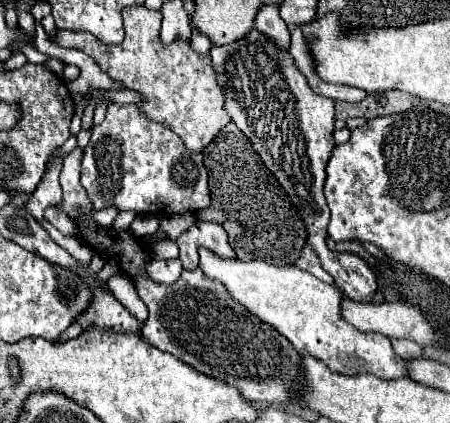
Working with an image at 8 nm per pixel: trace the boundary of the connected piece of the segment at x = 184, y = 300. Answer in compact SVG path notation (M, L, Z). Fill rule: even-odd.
M78 149L64 159L60 173L64 203L58 205L58 209L72 217L72 221L78 225L80 237L100 253L116 257L122 251L122 259L118 259L120 269L134 279L136 291L150 311L148 321L142 327L144 339L160 351L172 353L196 371L232 385L246 401L268 401L270 405L294 403L292 393L300 381L300 355L294 351L292 343L278 335L278 331L274 331L270 325L254 319L244 307L238 307L238 303L226 295L222 283L214 283L214 279L202 275L200 269L182 271L180 279L172 285L158 285L148 279L144 267L152 259L150 247L140 247L128 231L114 231L112 227L104 229L98 227L90 217L80 215L92 211L90 199L86 199L86 191L82 191L80 185L80 159L82 151Z

